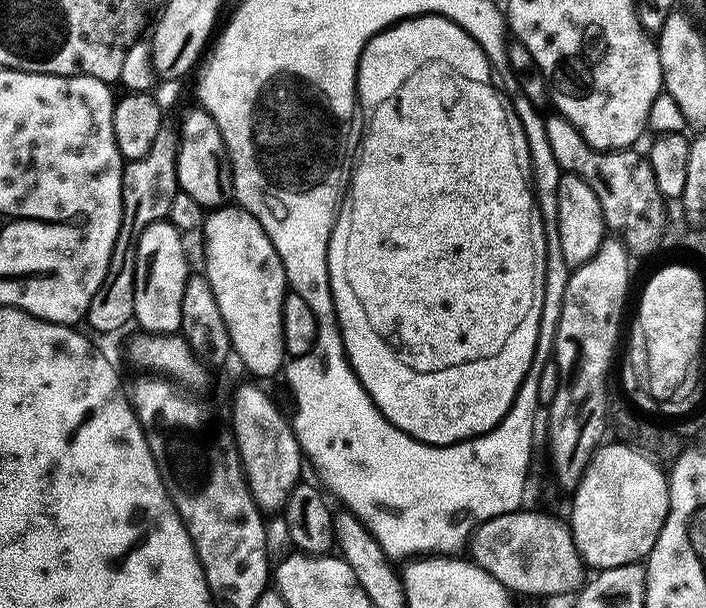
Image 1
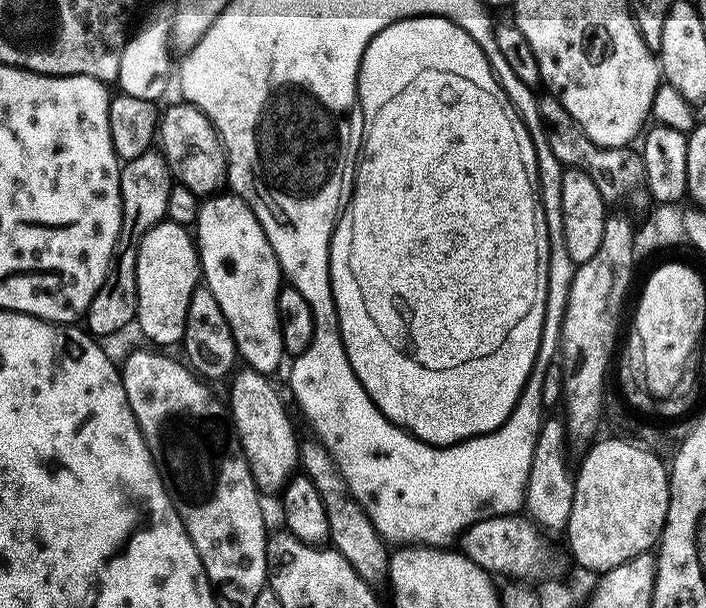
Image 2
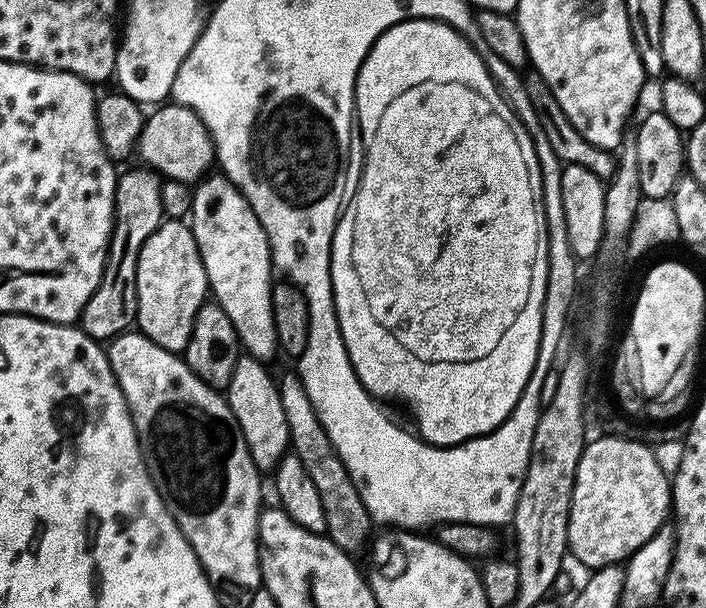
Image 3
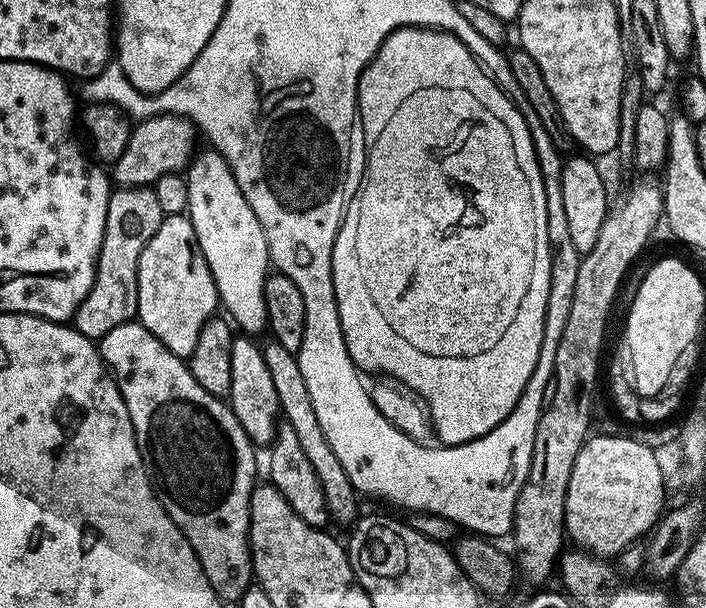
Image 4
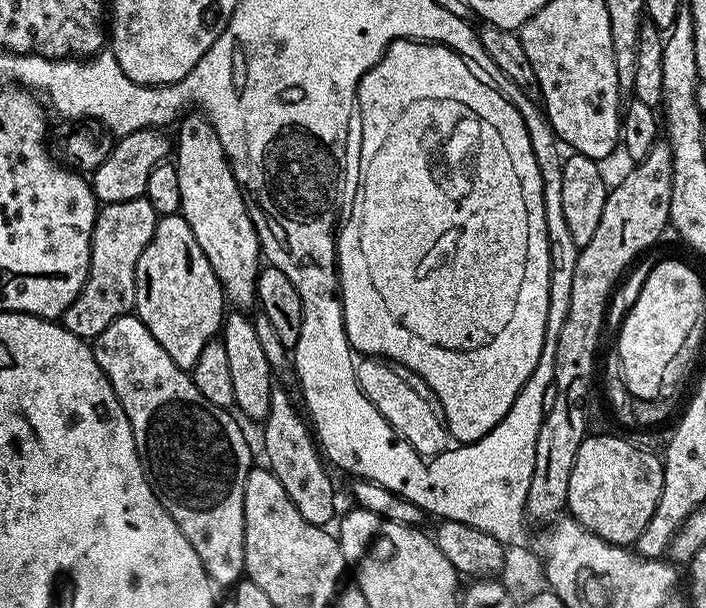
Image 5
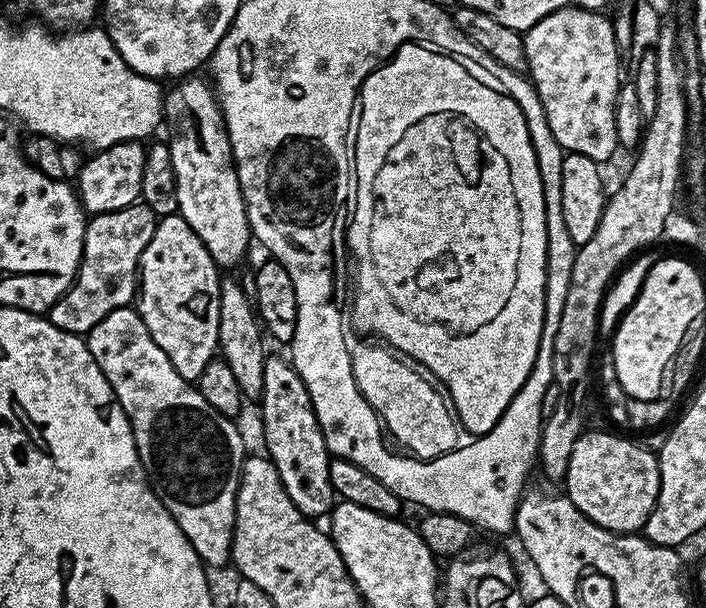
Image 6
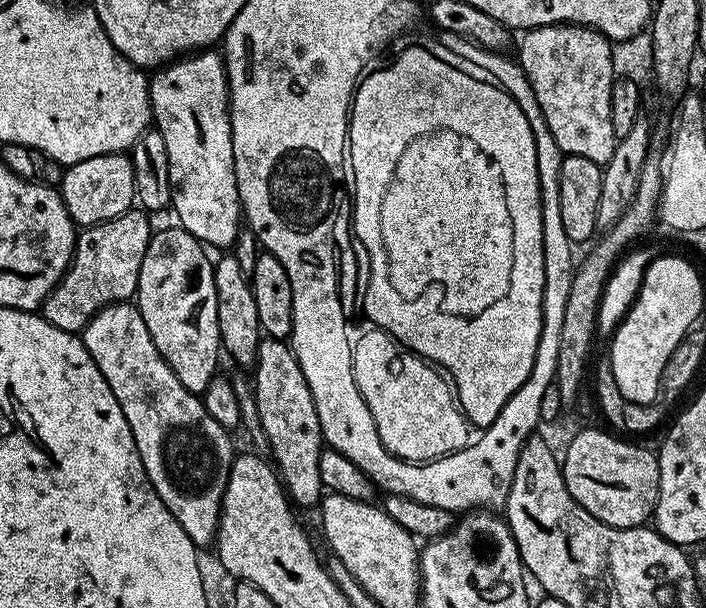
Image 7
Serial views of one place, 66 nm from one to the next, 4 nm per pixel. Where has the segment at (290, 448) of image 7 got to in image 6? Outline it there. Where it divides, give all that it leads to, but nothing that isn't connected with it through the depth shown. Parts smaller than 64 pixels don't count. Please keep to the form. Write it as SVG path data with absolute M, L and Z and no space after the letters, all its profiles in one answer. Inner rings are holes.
M269 355L265 359L258 403L260 420L264 423L263 451L274 462L274 470L278 470L278 478L282 478L282 486L286 486L286 494L290 494L290 502L298 506L303 516L327 517L338 500L330 482L330 453L306 386L295 366L285 357L283 360L280 356Z

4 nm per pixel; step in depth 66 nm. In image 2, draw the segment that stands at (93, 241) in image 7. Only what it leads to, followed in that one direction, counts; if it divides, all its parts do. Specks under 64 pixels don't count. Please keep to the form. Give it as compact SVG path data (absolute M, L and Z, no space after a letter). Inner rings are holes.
M149 150L134 158L123 161L120 169L120 197L122 198L122 226L118 230L116 245L112 251L112 261L106 278L94 294L86 317L86 328L93 337L105 338L120 332L136 318L136 267L138 266L138 246L142 238L155 224L168 215L168 204L172 200L174 177L163 155L159 151Z

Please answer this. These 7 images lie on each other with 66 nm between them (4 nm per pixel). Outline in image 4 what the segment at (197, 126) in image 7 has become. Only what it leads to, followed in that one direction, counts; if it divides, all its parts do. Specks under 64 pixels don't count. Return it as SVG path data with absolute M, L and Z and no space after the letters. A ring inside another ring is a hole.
M211 146L205 149L205 152L200 150L193 155L186 169L186 220L188 216L187 223L198 238L198 246L210 266L223 311L241 333L256 338L268 326L264 279L270 275L270 257L266 234L258 218L254 218L254 210L250 210L250 202L246 202L226 158Z

